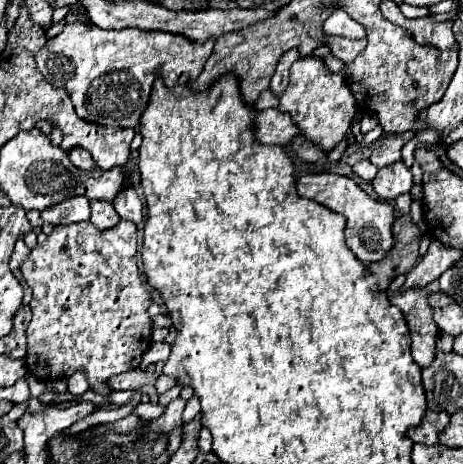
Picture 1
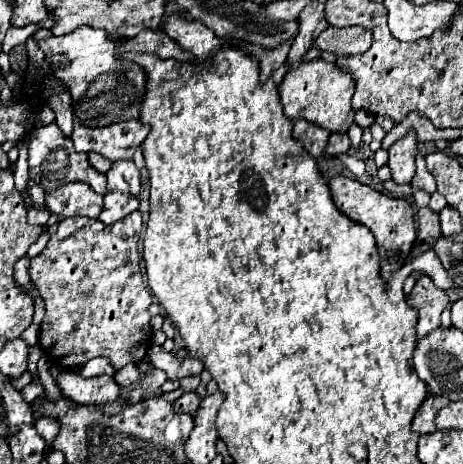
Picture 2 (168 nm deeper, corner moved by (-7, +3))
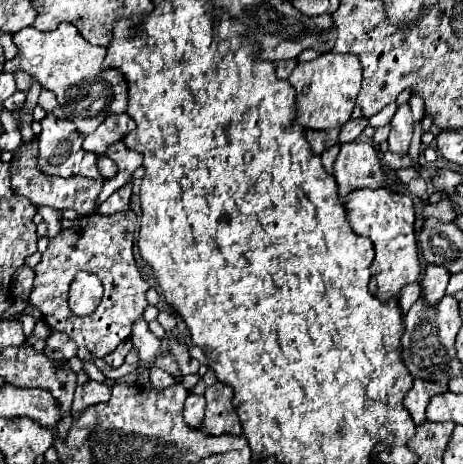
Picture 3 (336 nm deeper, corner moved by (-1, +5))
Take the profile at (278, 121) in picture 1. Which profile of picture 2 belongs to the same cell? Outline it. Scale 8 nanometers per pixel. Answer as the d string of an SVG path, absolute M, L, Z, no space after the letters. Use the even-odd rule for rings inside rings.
M296 120L294 122L294 136L298 140L304 142L304 148L314 156L322 156L326 146L328 146L328 138L330 138L330 132L316 126L316 124L308 124L306 120Z

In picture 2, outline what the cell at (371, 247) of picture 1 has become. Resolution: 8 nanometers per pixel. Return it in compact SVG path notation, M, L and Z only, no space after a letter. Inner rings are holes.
M338 176L330 180L330 192L334 196L336 206L354 222L364 224L372 230L372 234L376 236L376 244L378 244L378 252L382 258L382 266L380 266L380 274L384 280L390 280L392 274L404 266L414 240L416 240L416 224L414 224L414 210L410 206L408 200L404 198L390 198L370 186L364 186L356 180Z

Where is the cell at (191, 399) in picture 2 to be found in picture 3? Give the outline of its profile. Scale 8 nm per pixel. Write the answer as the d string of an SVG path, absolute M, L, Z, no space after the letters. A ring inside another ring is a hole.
M188 394L186 404L184 404L184 420L188 426L200 428L204 418L204 396L198 394Z

